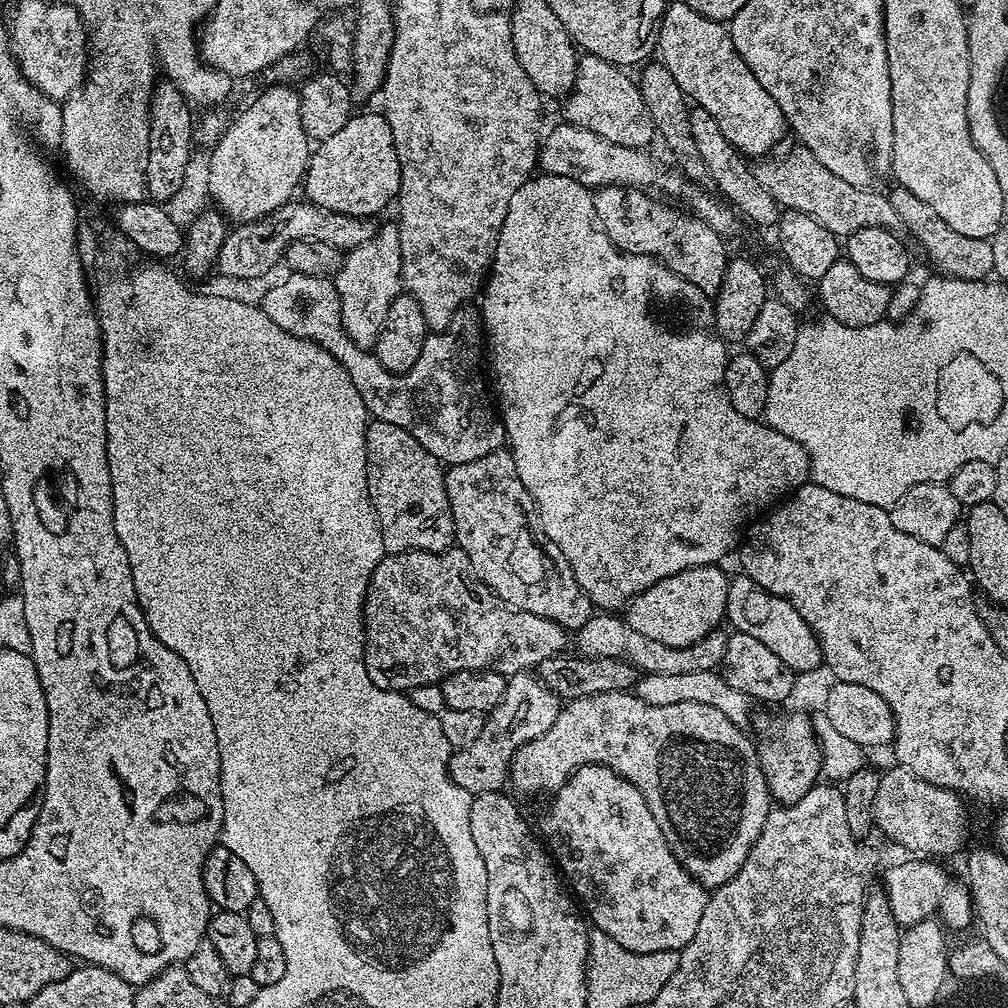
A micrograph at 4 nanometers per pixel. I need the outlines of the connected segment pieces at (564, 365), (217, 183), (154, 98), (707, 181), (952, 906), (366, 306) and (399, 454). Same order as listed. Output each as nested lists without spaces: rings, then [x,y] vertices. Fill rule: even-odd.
[[[536,174],[528,179],[525,184],[518,186],[518,190],[514,190],[514,198],[510,198],[510,210],[506,210],[506,222],[502,222],[502,230],[498,234],[498,246],[492,259],[491,269],[486,276],[486,283],[482,288],[482,295],[479,297],[479,300],[481,300],[478,300],[478,307],[480,309],[480,318],[484,322],[486,360],[490,365],[490,376],[494,381],[495,395],[498,397],[498,412],[504,422],[506,444],[514,458],[514,466],[518,470],[518,478],[522,482],[522,486],[526,486],[530,498],[534,498],[536,513],[539,514],[540,521],[542,522],[542,530],[546,530],[550,542],[554,542],[562,550],[562,554],[566,554],[566,562],[570,562],[570,570],[574,570],[574,578],[578,582],[578,586],[590,597],[593,605],[600,610],[620,610],[631,602],[638,593],[646,591],[650,586],[654,586],[654,582],[658,582],[662,578],[670,578],[674,574],[694,566],[719,565],[721,563],[720,559],[732,547],[735,549],[741,543],[740,531],[743,530],[744,523],[751,516],[757,515],[756,517],[759,517],[765,510],[771,509],[781,498],[787,497],[793,490],[801,488],[809,479],[810,473],[806,450],[802,450],[802,446],[798,442],[794,442],[794,438],[786,438],[786,434],[778,434],[778,430],[774,430],[766,422],[746,418],[742,414],[738,414],[738,410],[734,410],[734,406],[730,406],[730,398],[726,394],[726,386],[724,385],[726,366],[730,359],[729,345],[725,341],[711,331],[708,331],[709,333],[703,332],[700,328],[692,328],[689,332],[671,332],[666,325],[659,324],[652,317],[652,300],[669,300],[672,304],[685,304],[688,308],[704,308],[707,304],[709,307],[709,297],[705,296],[704,291],[698,286],[688,283],[687,280],[683,280],[683,278],[672,272],[671,269],[665,268],[655,256],[621,252],[616,247],[616,241],[611,240],[607,236],[600,226],[600,221],[596,219],[592,198],[593,193],[585,188],[583,184],[574,182],[574,178]]]
[[[284,82],[273,83],[273,88],[268,88],[261,94],[257,100],[252,100],[233,120],[225,127],[221,133],[219,140],[211,145],[212,157],[210,158],[210,182],[209,182],[209,197],[211,203],[229,221],[236,224],[248,224],[252,220],[261,220],[266,214],[270,214],[274,210],[278,210],[278,206],[287,204],[289,200],[297,195],[298,189],[301,187],[305,172],[308,171],[308,157],[310,155],[310,141],[306,130],[302,130],[302,114],[300,113],[300,94],[295,87],[289,86]]]
[[[163,82],[151,89],[150,119],[148,122],[148,161],[144,167],[144,186],[146,196],[152,202],[169,202],[178,193],[186,175],[194,146],[194,116],[189,101],[171,82]],[[189,108],[189,109],[188,109]]]
[[[663,62],[652,63],[645,63],[639,69],[639,71],[641,70],[640,76],[638,75],[640,93],[652,119],[652,127],[658,133],[659,139],[661,136],[668,143],[668,148],[672,151],[673,158],[676,159],[675,167],[679,169],[684,178],[691,185],[697,186],[703,191],[715,193],[714,178],[710,178],[710,170],[706,167],[706,161],[702,159],[697,144],[694,143],[694,133],[690,131],[690,101],[684,95],[682,86],[678,86],[678,82],[674,82],[674,74],[670,74],[668,67]]]
[[[908,858],[905,864],[896,864],[885,874],[882,887],[888,896],[894,922],[900,924],[901,929],[929,919],[935,908],[944,915],[943,923],[948,923],[952,928],[964,928],[968,923],[973,923],[972,893],[961,881],[959,884],[951,880],[947,870],[936,864],[939,863],[932,858]]]
[[[382,224],[371,238],[351,249],[334,277],[340,300],[343,328],[360,347],[373,347],[386,320],[390,303],[402,292],[401,236],[395,224]]]
[[[372,420],[366,434],[366,450],[368,451],[368,493],[376,511],[376,520],[380,523],[384,547],[389,553],[401,551],[400,538],[403,530],[410,528],[418,536],[415,547],[427,552],[444,552],[453,547],[456,539],[454,518],[448,505],[448,495],[444,489],[444,473],[440,461],[436,460],[425,448],[402,426],[394,426],[385,420]]]

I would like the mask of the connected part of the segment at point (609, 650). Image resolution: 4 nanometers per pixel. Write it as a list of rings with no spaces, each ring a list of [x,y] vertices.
[[[594,614],[574,632],[575,651],[590,658],[618,658],[621,662],[630,662],[641,673],[650,674],[691,674],[697,670],[716,670],[723,665],[728,636],[717,630],[706,634],[690,646],[662,646],[646,634],[638,634],[627,622],[616,614]]]

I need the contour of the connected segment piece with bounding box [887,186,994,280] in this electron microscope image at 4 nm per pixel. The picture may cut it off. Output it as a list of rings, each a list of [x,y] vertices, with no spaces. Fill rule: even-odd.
[[[899,186],[887,193],[890,206],[894,206],[894,214],[898,214],[903,231],[908,231],[920,243],[922,251],[928,255],[930,263],[936,267],[937,273],[950,276],[954,280],[987,280],[994,273],[994,246],[991,240],[982,238],[966,238],[966,234],[958,234],[958,230],[950,230],[937,212],[922,198],[910,194],[910,190]]]

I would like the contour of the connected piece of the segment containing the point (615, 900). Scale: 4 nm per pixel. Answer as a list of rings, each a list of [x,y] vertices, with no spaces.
[[[587,764],[581,768],[577,768],[575,772],[569,775],[562,787],[555,789],[552,805],[548,808],[548,813],[540,820],[539,831],[544,831],[543,839],[546,841],[547,851],[550,853],[555,867],[558,869],[561,877],[566,881],[567,887],[570,889],[571,895],[582,905],[583,911],[586,913],[587,919],[592,920],[595,931],[604,932],[610,938],[614,938],[614,942],[618,942],[618,946],[622,946],[631,952],[638,954],[654,954],[655,952],[680,952],[690,942],[690,938],[694,938],[694,934],[698,934],[698,922],[702,922],[702,910],[706,910],[706,902],[708,901],[710,892],[692,877],[682,865],[679,864],[678,858],[670,850],[667,845],[666,838],[662,834],[662,830],[658,830],[658,822],[654,822],[654,814],[650,814],[650,806],[646,806],[646,798],[642,798],[642,794],[636,789],[634,784],[626,782],[626,778],[622,778],[614,770],[610,770],[606,766],[598,766],[597,764]]]

